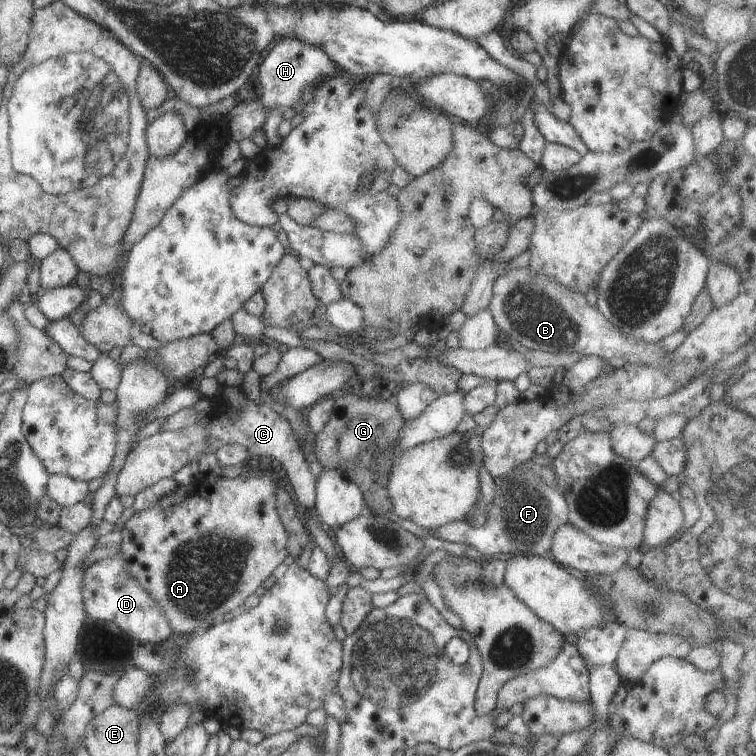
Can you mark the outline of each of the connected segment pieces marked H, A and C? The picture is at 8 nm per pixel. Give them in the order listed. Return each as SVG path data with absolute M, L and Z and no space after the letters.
M276 38L275 46L258 66L259 102L269 111L273 108L286 108L301 96L307 86L315 87L323 78L341 72L339 67L327 58L319 46L309 46L297 38Z
M277 471L274 473L263 472L263 474L253 474L253 476L247 477L235 476L227 478L221 476L221 478L215 478L215 480L209 480L209 478L205 478L205 475L199 473L196 480L190 484L177 483L169 494L161 496L158 500L148 499L148 503L143 509L135 512L125 521L123 528L120 530L121 543L119 548L121 558L125 560L129 576L135 578L137 584L149 594L149 598L153 598L161 606L161 610L163 610L163 614L165 614L172 632L178 632L179 634L197 632L220 621L223 614L227 614L230 610L241 606L249 594L253 594L253 592L258 593L260 591L260 584L271 576L271 572L288 555L286 550L287 532L285 532L285 528L283 528L283 524L281 524L281 520L275 510L275 490L277 490L277 486L281 486L279 479Z
M248 398L238 412L234 412L227 405L223 413L217 417L210 417L210 419L211 422L207 426L201 426L201 422L193 422L191 426L183 426L179 430L161 431L134 444L127 453L124 464L117 474L117 480L115 480L114 487L117 496L134 496L161 478L172 477L187 462L191 460L198 462L201 454L205 454L205 452L216 453L224 444L238 444L247 450L250 458L272 458L275 467L285 475L285 480L289 482L289 488L293 492L293 500L303 509L301 519L306 532L314 544L325 553L325 557L333 562L337 558L337 550L333 548L330 538L322 530L319 522L312 520L306 510L314 504L316 480L313 474L309 472L309 464L297 446L297 440L292 434L289 421L270 407L255 403Z

